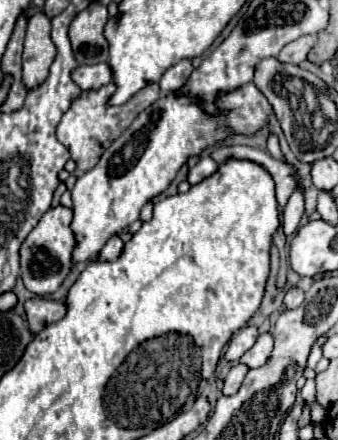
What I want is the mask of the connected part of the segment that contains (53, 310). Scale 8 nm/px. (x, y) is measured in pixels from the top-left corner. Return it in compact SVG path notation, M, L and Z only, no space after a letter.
M31 298L25 302L25 314L27 314L29 332L37 334L47 324L61 320L65 316L65 306L63 306L63 302L53 302L53 300L45 300L45 298Z

